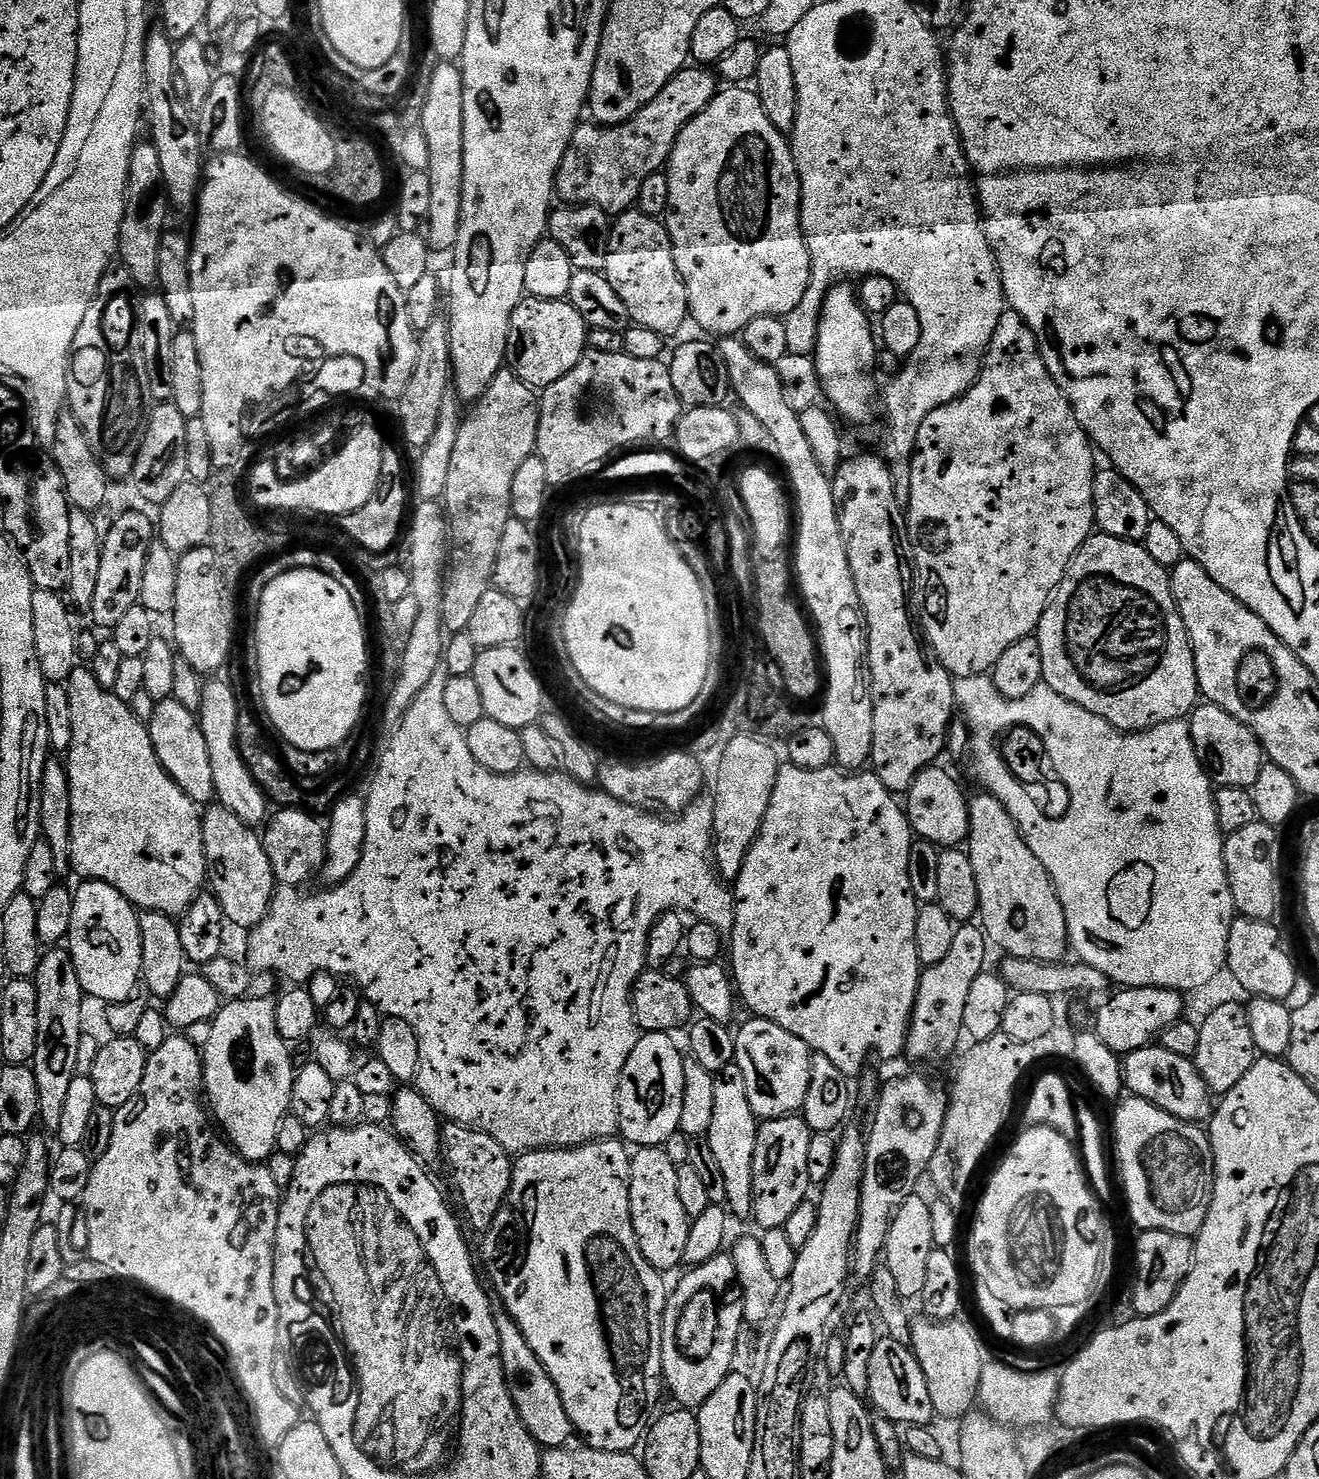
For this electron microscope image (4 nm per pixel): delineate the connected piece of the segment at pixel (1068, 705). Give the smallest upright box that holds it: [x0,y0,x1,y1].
[954,675,1237,994]

